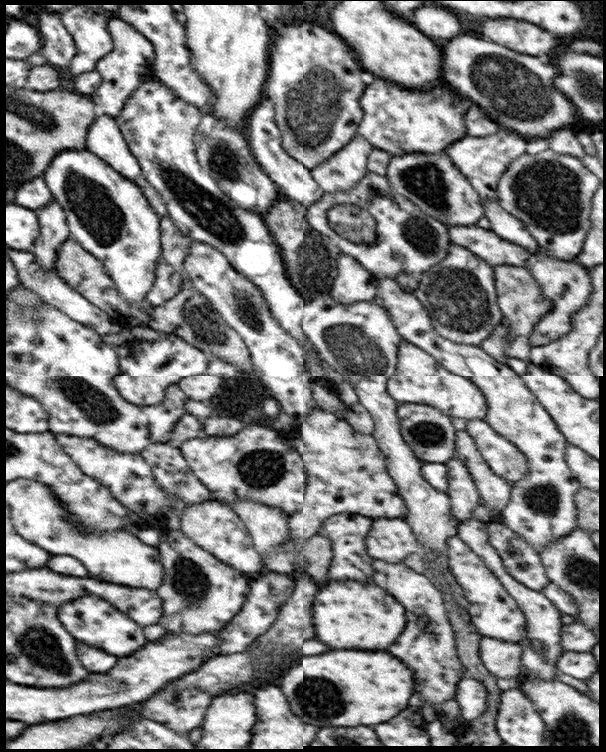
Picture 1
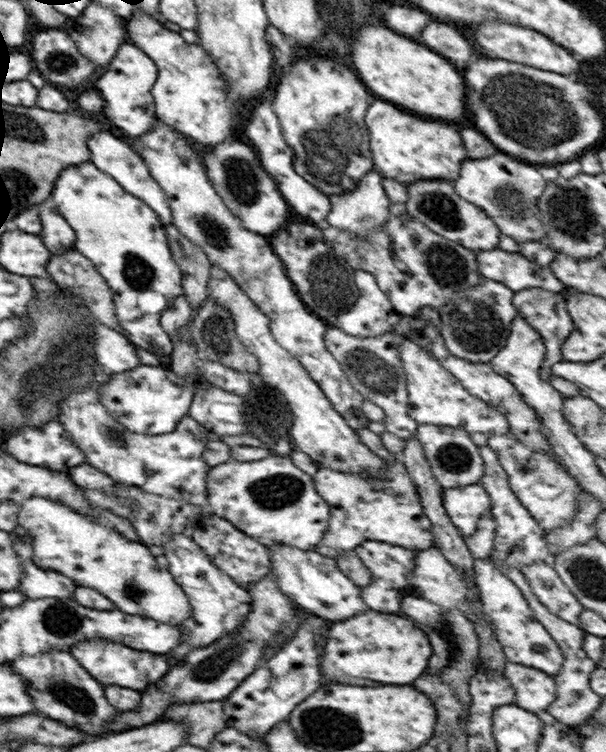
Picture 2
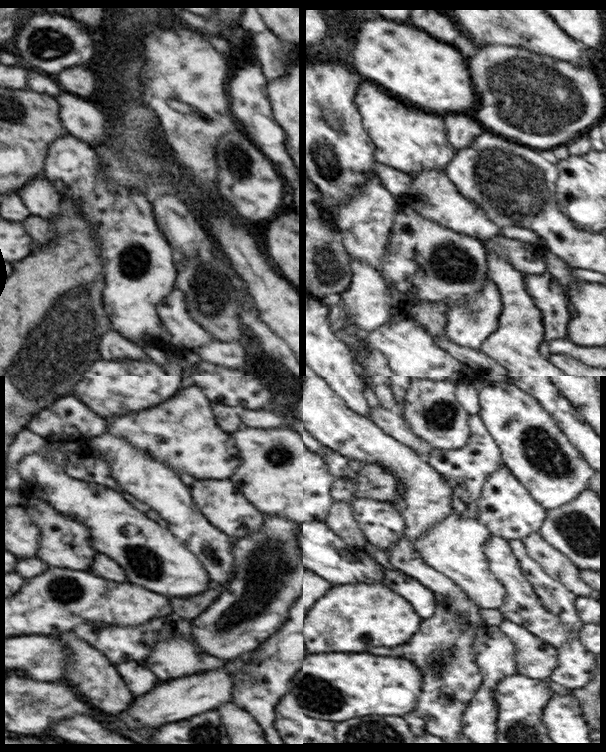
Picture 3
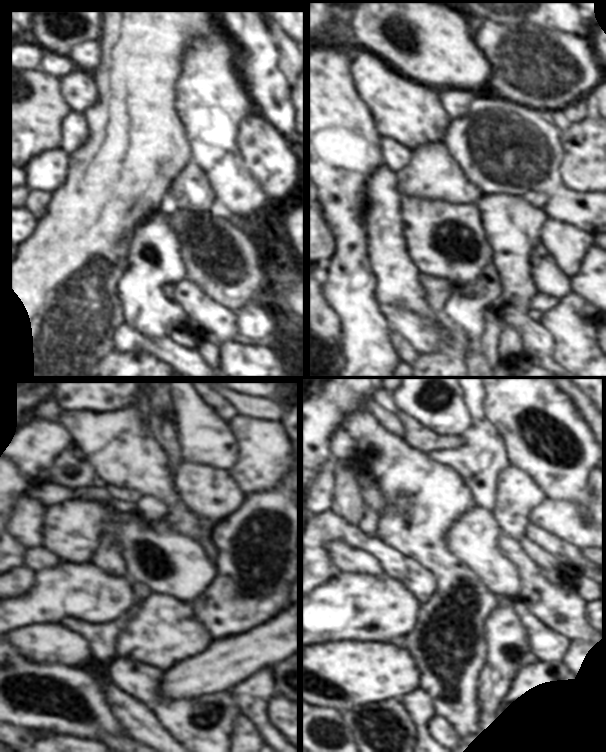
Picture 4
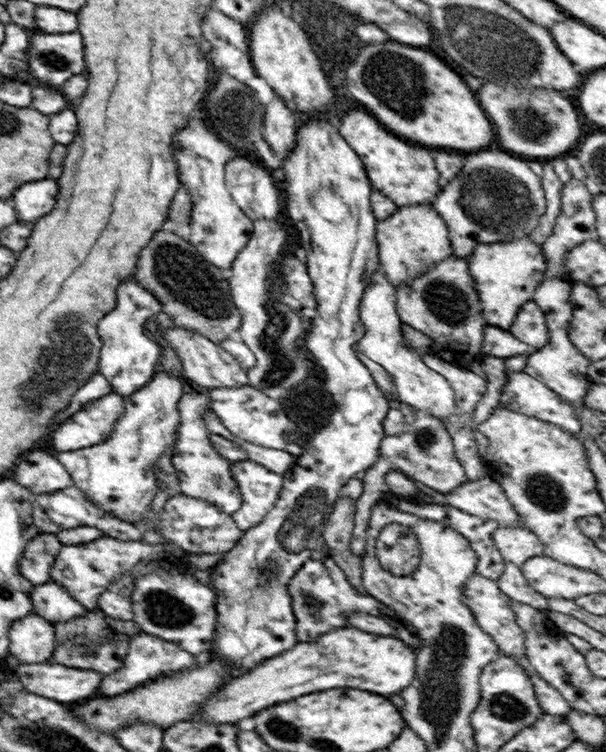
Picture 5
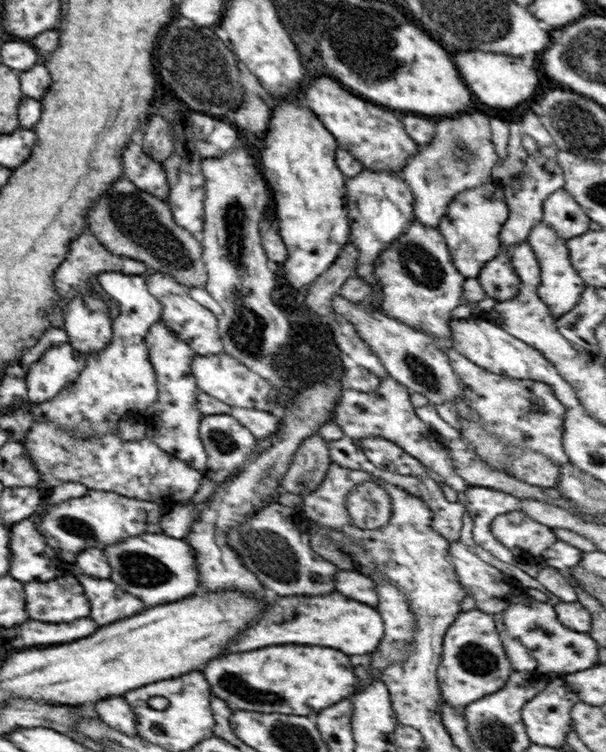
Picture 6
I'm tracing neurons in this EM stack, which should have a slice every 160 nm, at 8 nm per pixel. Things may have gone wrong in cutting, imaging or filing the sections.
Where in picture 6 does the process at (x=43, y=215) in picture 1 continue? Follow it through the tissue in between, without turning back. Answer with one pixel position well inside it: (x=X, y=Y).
(x=9, y=151)

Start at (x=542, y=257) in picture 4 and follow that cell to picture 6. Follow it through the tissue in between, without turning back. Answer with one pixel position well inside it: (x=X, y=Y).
(x=498, y=280)

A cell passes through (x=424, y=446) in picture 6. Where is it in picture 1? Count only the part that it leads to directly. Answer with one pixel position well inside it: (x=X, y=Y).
(x=431, y=434)

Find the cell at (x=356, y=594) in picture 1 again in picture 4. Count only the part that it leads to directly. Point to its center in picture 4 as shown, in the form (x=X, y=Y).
(x=354, y=607)

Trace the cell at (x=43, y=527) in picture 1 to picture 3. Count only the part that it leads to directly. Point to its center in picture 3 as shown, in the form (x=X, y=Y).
(x=154, y=558)

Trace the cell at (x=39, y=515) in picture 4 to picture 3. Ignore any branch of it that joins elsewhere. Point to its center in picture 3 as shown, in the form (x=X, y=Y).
(x=16, y=531)

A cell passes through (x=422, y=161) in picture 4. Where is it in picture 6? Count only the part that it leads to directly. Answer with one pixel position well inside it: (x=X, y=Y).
(x=381, y=207)

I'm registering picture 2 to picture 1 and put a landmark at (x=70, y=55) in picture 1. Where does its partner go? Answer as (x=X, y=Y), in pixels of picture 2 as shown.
(x=74, y=76)

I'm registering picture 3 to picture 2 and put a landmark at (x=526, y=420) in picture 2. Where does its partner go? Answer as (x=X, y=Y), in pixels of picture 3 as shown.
(x=516, y=380)

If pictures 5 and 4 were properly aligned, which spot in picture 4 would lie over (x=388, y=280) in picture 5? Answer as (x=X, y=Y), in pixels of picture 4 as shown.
(x=401, y=231)

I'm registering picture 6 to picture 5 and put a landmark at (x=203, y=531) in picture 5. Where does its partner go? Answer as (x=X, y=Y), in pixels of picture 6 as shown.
(x=167, y=484)

